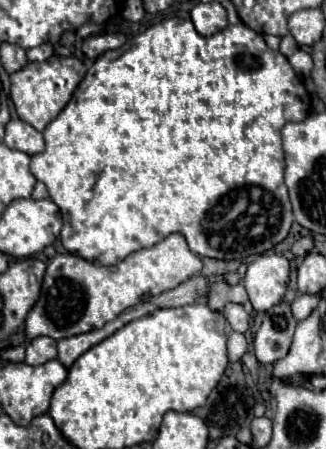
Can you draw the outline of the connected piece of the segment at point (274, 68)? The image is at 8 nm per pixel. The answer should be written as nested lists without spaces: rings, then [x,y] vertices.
[[[172,17],[148,27],[144,33],[126,41],[120,49],[106,51],[102,57],[94,61],[86,77],[74,91],[70,103],[44,129],[46,149],[30,157],[30,171],[38,181],[46,185],[50,199],[58,205],[62,213],[64,225],[59,239],[64,249],[90,263],[116,265],[130,253],[144,247],[152,247],[170,233],[184,235],[190,251],[200,257],[242,261],[250,255],[266,253],[268,249],[278,245],[290,231],[294,215],[288,199],[288,189],[284,185],[286,163],[284,163],[284,151],[280,141],[280,129],[288,121],[304,121],[308,115],[310,115],[310,95],[304,89],[300,77],[294,73],[288,59],[280,51],[274,51],[264,43],[260,33],[248,29],[244,23],[238,23],[228,25],[226,29],[210,37],[204,37],[194,29],[194,23],[190,19]]]

